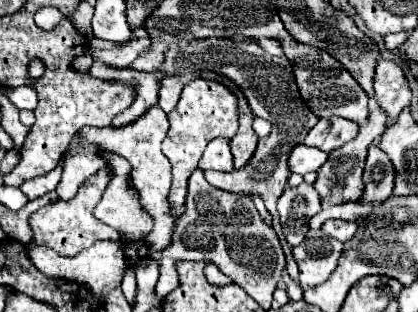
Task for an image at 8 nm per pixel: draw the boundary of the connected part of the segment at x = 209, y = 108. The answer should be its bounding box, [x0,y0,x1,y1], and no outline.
[162,79,238,209]

